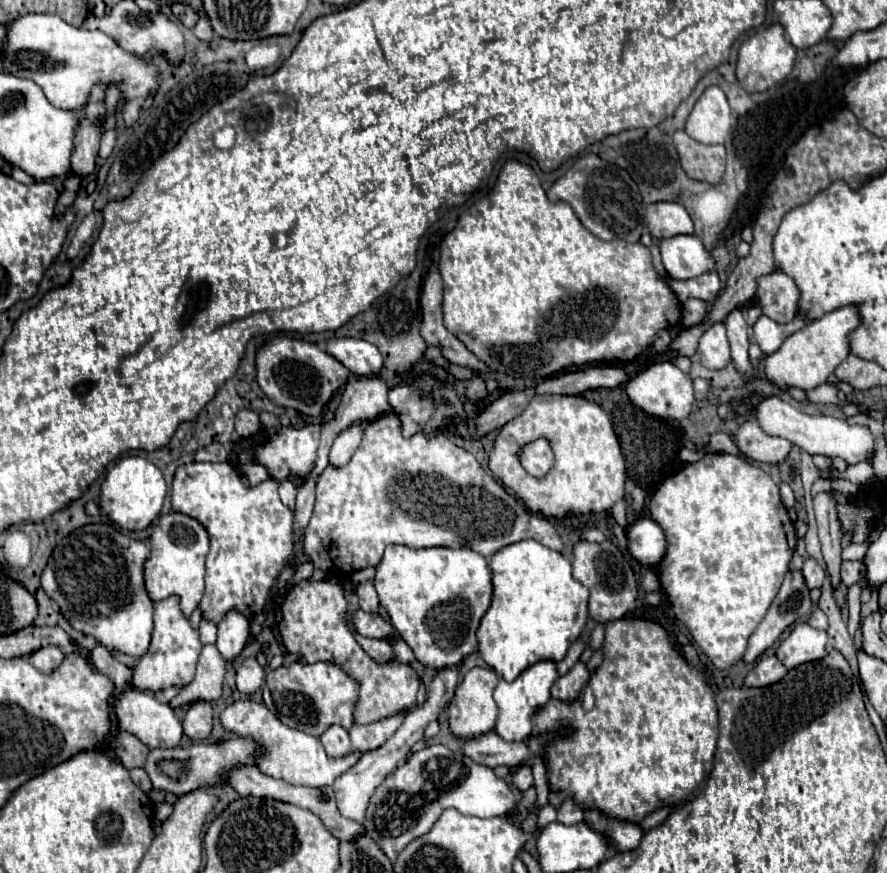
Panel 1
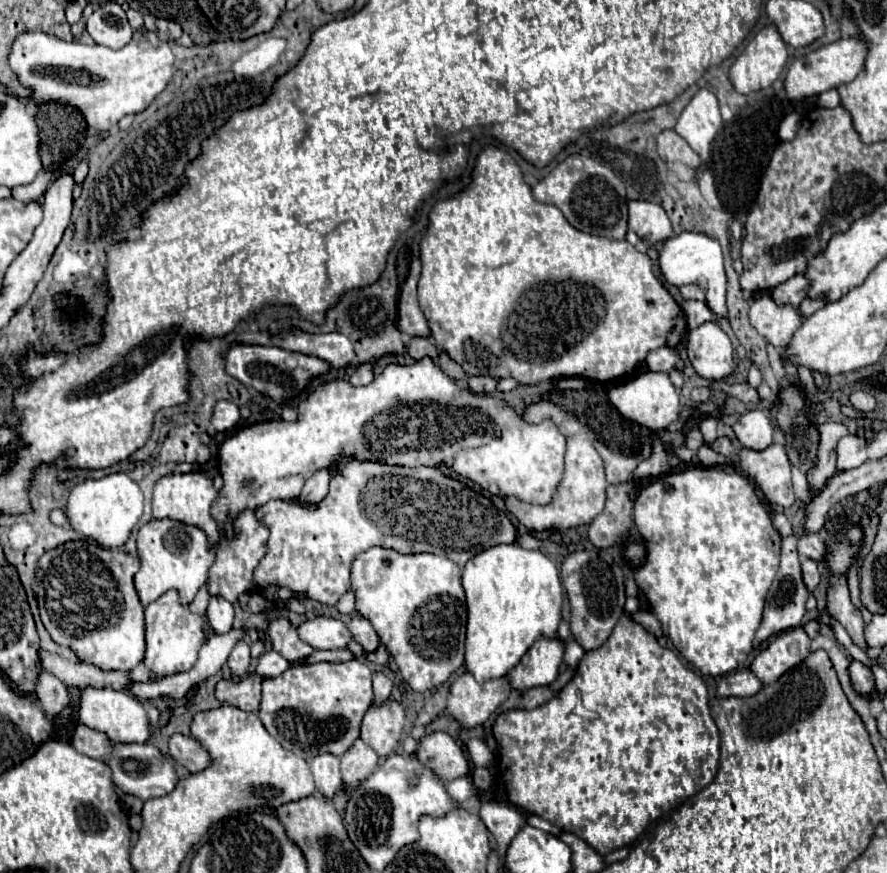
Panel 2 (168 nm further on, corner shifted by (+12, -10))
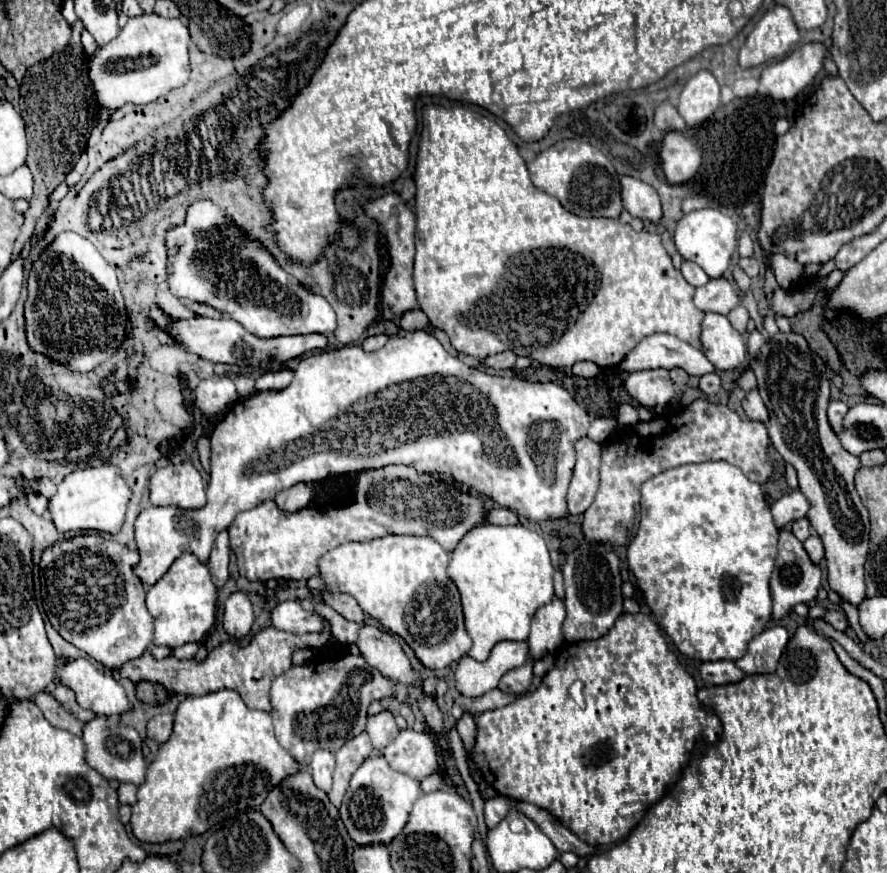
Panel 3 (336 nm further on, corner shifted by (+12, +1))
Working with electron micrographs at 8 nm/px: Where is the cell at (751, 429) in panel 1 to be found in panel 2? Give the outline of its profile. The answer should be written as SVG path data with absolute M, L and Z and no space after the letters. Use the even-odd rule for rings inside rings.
M751 409L733 425L739 443L753 451L763 451L773 443L773 427L763 409Z

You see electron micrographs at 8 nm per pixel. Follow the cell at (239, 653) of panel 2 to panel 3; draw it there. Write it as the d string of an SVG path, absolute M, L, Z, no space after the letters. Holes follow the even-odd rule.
M241 590L233 592L225 602L223 626L225 626L227 634L235 640L245 638L251 632L253 620L255 620L255 616L253 616L253 608L251 608L247 592L241 592Z

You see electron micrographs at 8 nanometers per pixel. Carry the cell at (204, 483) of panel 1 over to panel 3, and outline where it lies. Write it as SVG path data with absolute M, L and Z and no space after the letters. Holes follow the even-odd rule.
M189 462L167 464L159 468L151 480L151 504L153 506L175 506L175 508L203 508L205 506L205 484L197 468Z

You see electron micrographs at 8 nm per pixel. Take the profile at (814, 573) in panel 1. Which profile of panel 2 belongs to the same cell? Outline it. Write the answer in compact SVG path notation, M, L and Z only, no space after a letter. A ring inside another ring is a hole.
M805 559L803 563L801 563L801 567L803 567L803 581L805 581L805 587L809 589L809 591L815 591L817 589L817 585L819 585L819 571L817 571L817 563L815 561L811 561L811 559Z

